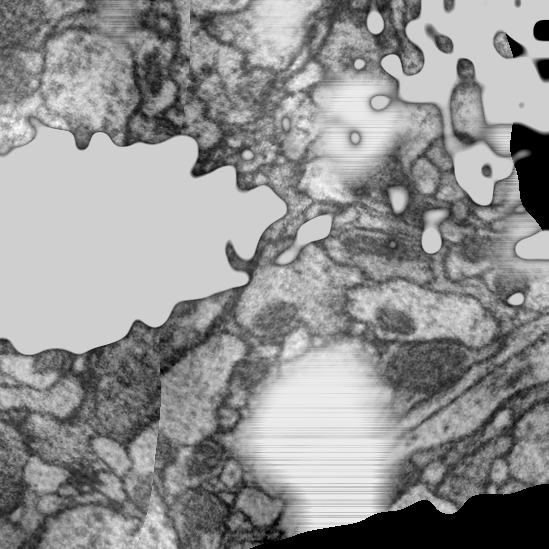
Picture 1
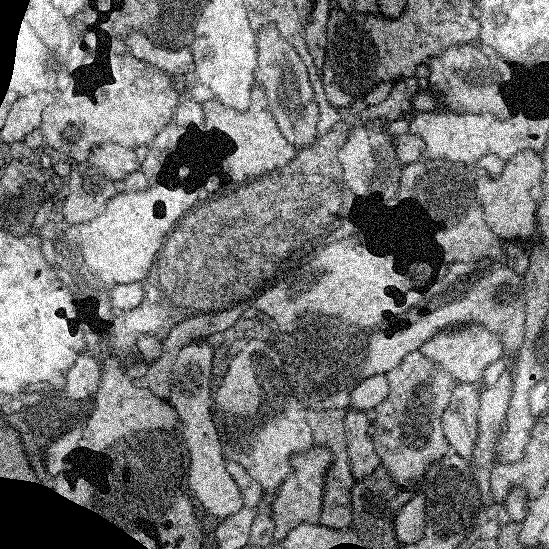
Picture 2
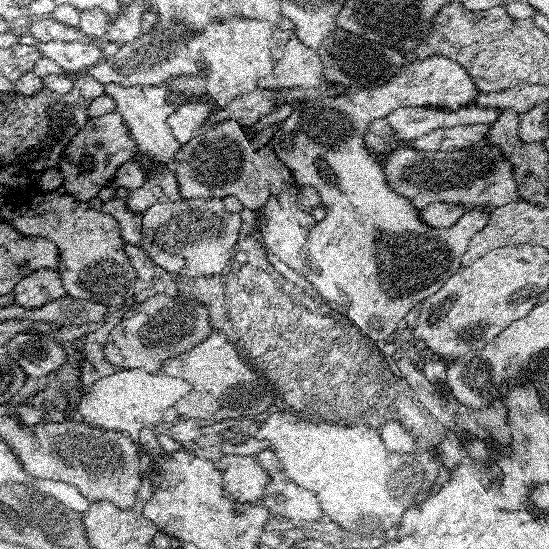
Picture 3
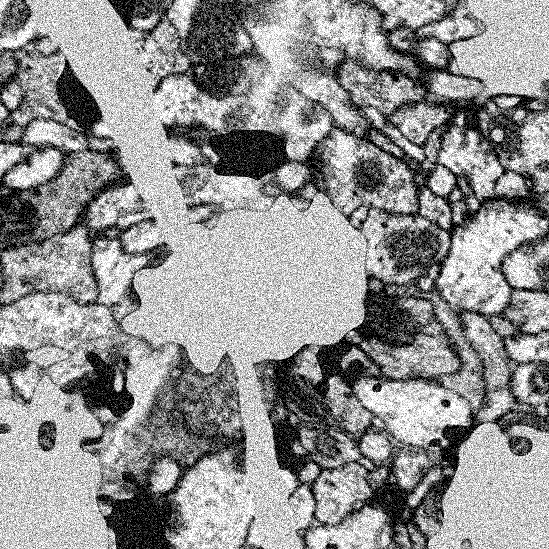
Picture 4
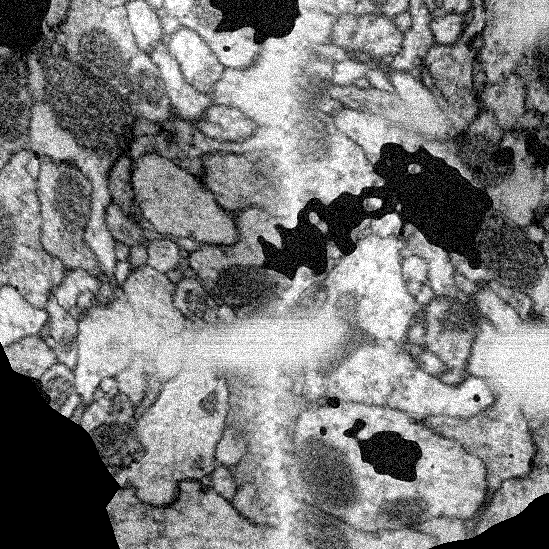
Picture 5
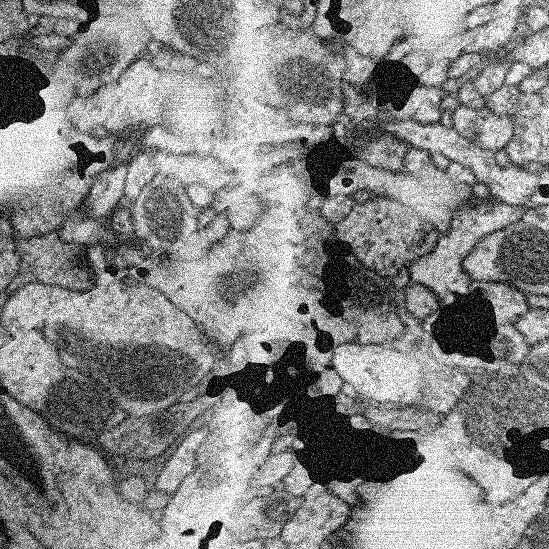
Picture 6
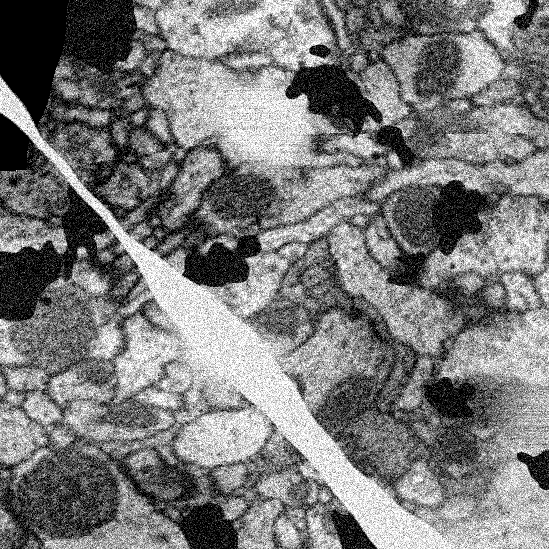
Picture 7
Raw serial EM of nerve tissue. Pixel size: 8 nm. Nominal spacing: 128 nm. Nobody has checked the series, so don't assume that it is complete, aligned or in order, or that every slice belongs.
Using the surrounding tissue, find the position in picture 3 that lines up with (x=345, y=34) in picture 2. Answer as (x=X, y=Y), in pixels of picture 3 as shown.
(x=74, y=285)

